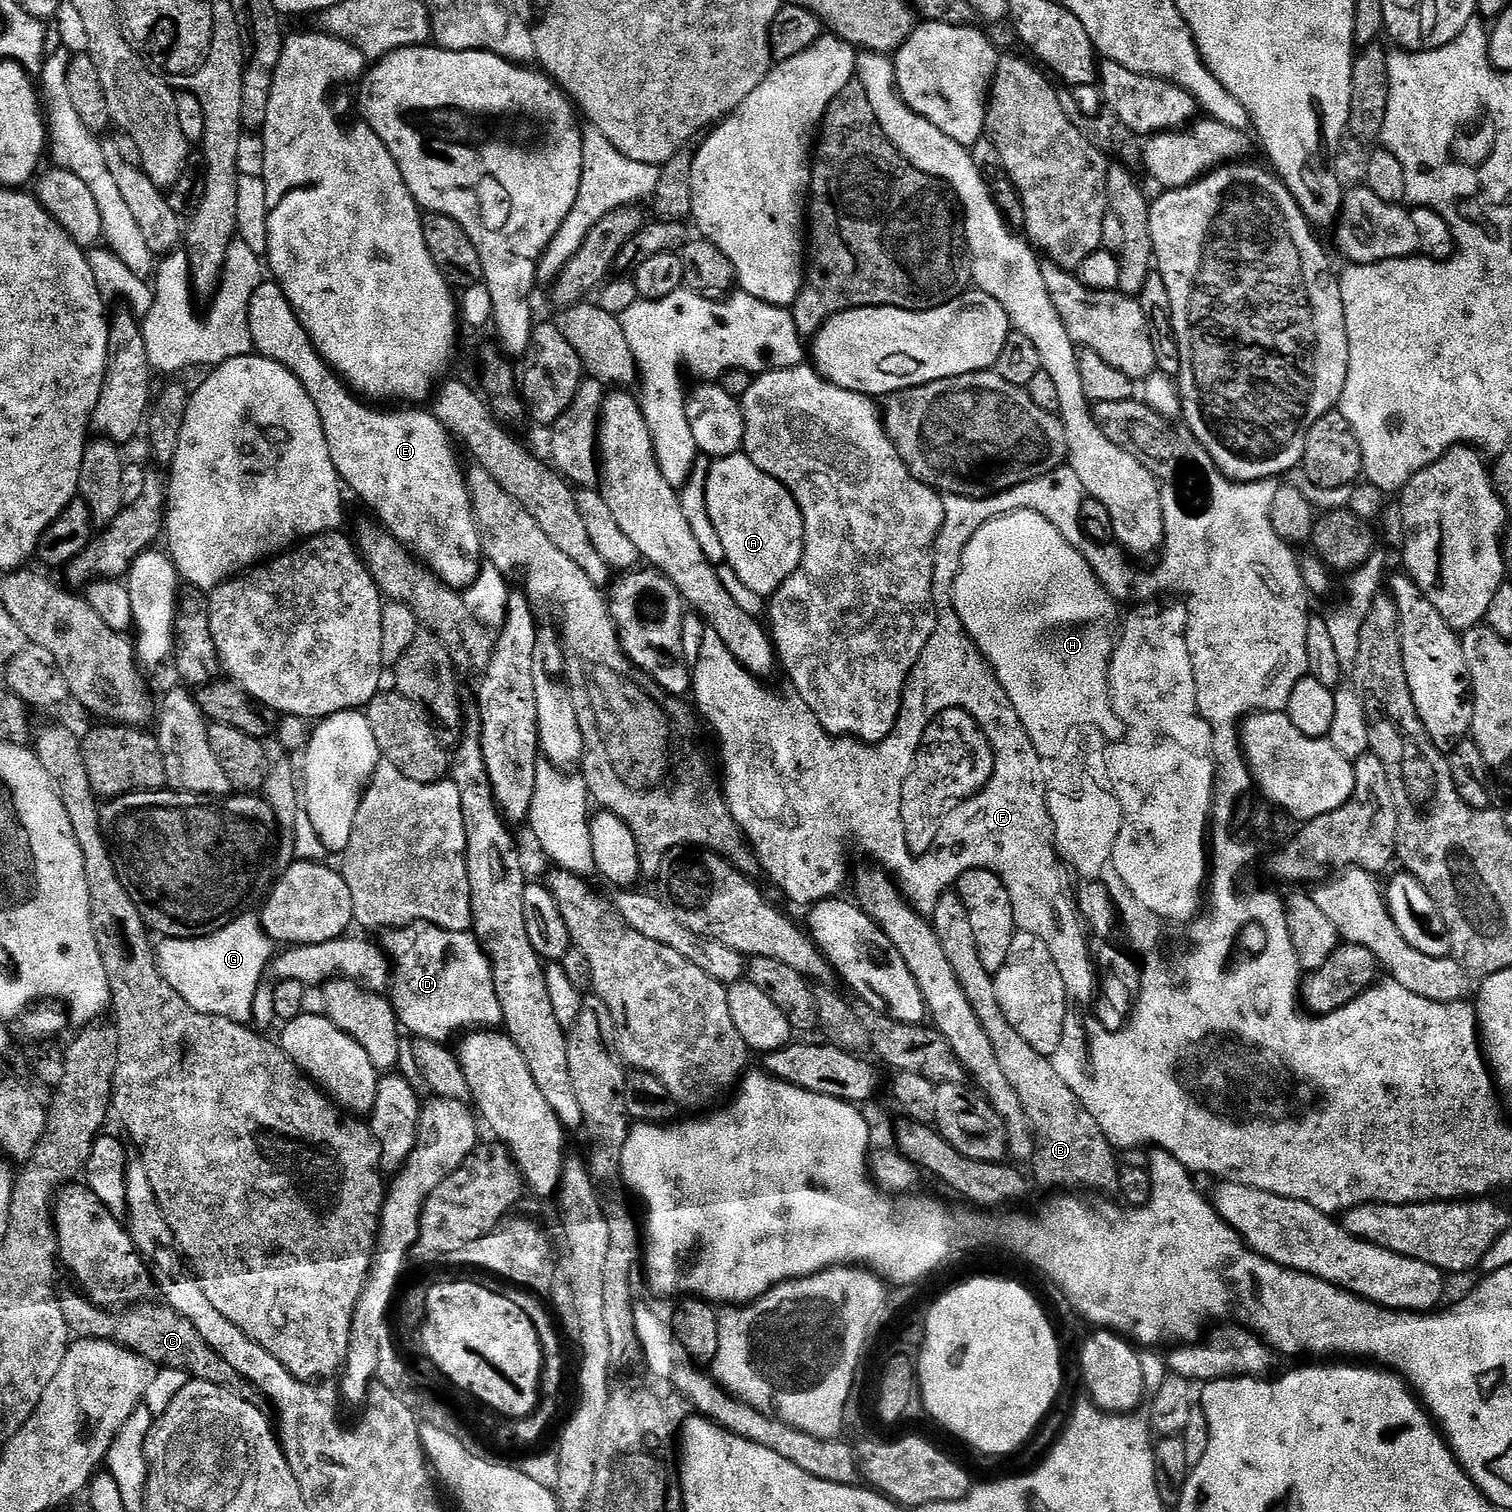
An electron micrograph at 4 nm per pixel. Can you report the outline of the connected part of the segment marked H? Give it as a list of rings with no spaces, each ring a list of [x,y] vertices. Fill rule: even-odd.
[[[1017,511],[996,516],[993,520],[986,522],[977,533],[969,538],[963,551],[959,553],[959,558],[960,569],[957,570],[956,581],[952,584],[952,604],[956,607],[955,619],[968,632],[968,636],[988,663],[1000,668],[1000,680],[1004,680],[1004,684],[1008,684],[1006,692],[1012,692],[1012,696],[1016,699],[1014,707],[1029,738],[1040,744],[1055,742],[1058,738],[1062,738],[1062,733],[1067,728],[1072,728],[1072,724],[1100,724],[1100,728],[1104,728],[1104,732],[1112,732],[1112,736],[1117,736],[1116,732],[1120,732],[1120,724],[1109,715],[1105,700],[1113,609],[1108,608],[1108,600],[1104,600],[1104,588],[1100,585],[1099,579],[1094,572],[1088,572],[1087,560],[1083,554],[1075,549],[1048,520],[1038,518],[1033,512]]]

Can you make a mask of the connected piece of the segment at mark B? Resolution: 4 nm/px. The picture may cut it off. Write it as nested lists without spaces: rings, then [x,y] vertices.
[[[959,902],[937,903],[934,908],[934,927],[942,942],[942,950],[946,950],[946,958],[950,958],[950,966],[954,966],[954,974],[962,990],[966,990],[966,998],[970,998],[970,1006],[974,1006],[974,1014],[978,1014],[982,1030],[986,1030],[986,1038],[990,1038],[994,1046],[995,1057],[1007,1081],[1017,1091],[1025,1107],[1033,1136],[1030,1161],[1033,1179],[1036,1178],[1044,1186],[1082,1186],[1102,1190],[1104,1194],[1110,1194],[1110,1191],[1117,1193],[1120,1189],[1120,1164],[1118,1160],[1104,1160],[1104,1156],[1108,1156],[1109,1150],[1113,1149],[1104,1132],[1080,1104],[1070,1086],[1062,1082],[1051,1059],[1038,1054],[1038,1050],[1030,1047],[1022,1039],[1022,1034],[1018,1034],[1010,1022],[1006,1022],[1002,1006],[998,1006],[993,973],[988,972],[986,966],[982,966],[982,958],[978,958],[974,926],[970,926],[970,914],[966,914],[966,906]]]

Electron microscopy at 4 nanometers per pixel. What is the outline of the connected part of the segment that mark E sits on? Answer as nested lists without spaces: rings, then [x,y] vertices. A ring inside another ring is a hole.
[[[351,391],[346,396],[336,396],[336,392],[316,392],[316,396],[320,396],[317,410],[326,434],[330,458],[341,481],[347,487],[349,484],[372,507],[371,515],[391,532],[395,540],[415,553],[437,580],[457,590],[472,585],[482,567],[480,536],[465,486],[465,473],[462,464],[460,468],[456,461],[456,452],[452,449],[454,440],[448,429],[428,410],[383,412],[380,409],[383,407],[361,402]]]

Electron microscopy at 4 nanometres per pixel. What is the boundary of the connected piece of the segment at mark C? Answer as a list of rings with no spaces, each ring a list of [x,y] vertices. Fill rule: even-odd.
[[[81,1293],[64,1294],[60,1299],[62,1314],[66,1319],[69,1333],[77,1339],[110,1340],[138,1353],[145,1361],[156,1363],[157,1367],[170,1367],[186,1371],[193,1379],[210,1382],[227,1389],[256,1409],[265,1412],[271,1409],[271,1404],[265,1398],[260,1388],[254,1386],[248,1379],[238,1374],[230,1362],[226,1362],[214,1349],[205,1342],[189,1319],[178,1314],[168,1305],[152,1300],[141,1301],[139,1304],[127,1305],[121,1310],[99,1308]]]

